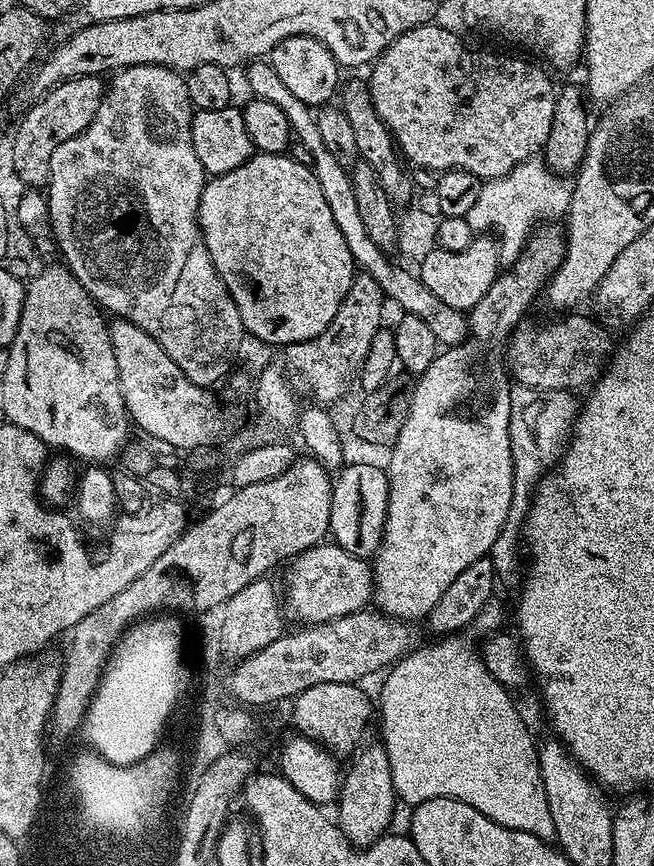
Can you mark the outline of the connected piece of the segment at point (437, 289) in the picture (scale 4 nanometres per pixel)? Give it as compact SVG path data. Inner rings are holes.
M477 235L461 252L451 252L437 246L426 260L418 265L418 277L435 297L442 299L446 305L467 313L490 290L502 271L500 262L500 245L491 235Z

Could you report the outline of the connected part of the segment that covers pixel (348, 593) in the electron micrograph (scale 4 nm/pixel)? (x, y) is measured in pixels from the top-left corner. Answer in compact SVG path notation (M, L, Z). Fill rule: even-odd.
M321 542L301 552L291 561L288 589L283 589L282 604L287 615L301 625L321 624L369 607L374 596L372 564L342 550L335 542Z

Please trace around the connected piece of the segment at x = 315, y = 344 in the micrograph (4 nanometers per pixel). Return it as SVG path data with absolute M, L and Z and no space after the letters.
M357 271L350 290L346 290L346 298L342 298L342 306L338 306L338 314L330 318L330 326L314 338L287 345L283 349L289 370L297 372L308 383L309 390L321 400L317 400L321 405L334 403L343 394L348 379L359 373L374 334L381 331L384 305L385 296L374 278L367 272Z

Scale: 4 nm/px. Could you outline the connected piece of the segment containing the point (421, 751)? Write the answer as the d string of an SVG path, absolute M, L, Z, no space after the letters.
M448 634L437 639L440 640L437 644L426 645L427 643L425 643L423 646L417 647L401 660L397 660L391 668L387 669L386 675L383 677L385 680L384 685L380 688L380 704L378 700L378 724L380 720L380 730L384 734L382 743L390 758L390 774L397 797L403 803L405 800L408 806L421 804L430 798L454 798L458 802L466 802L466 806L474 806L474 810L478 810L478 814L486 814L486 818L490 818L502 826L522 830L526 834L534 834L540 840L555 841L554 818L550 818L550 802L546 802L546 790L540 773L540 754L537 741L532 741L532 732L528 729L527 722L520 717L515 702L512 701L513 693L497 682L494 674L490 674L490 670L486 670L486 662L481 649L477 645L475 648L470 641L463 640L462 637L463 635L460 634Z

